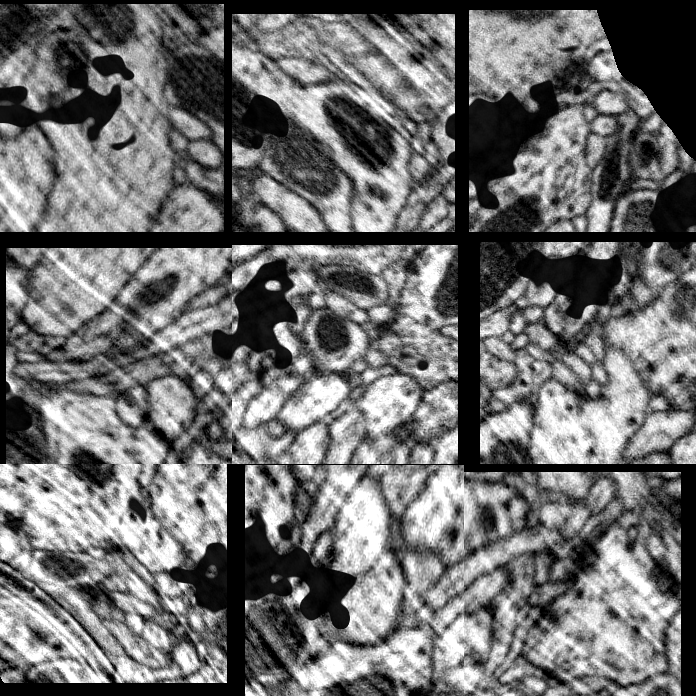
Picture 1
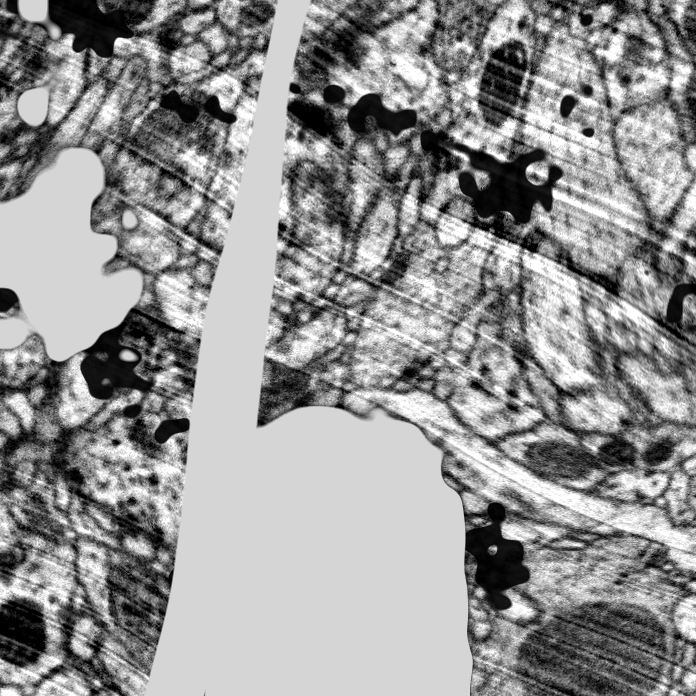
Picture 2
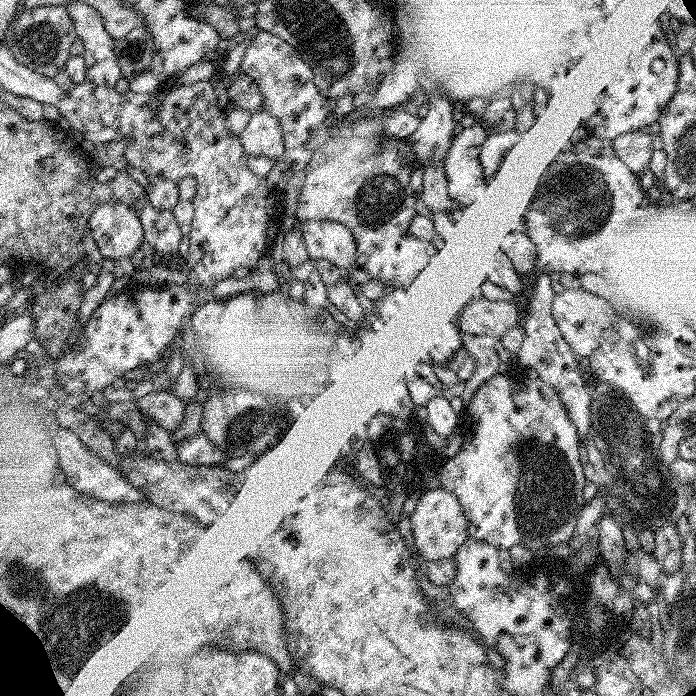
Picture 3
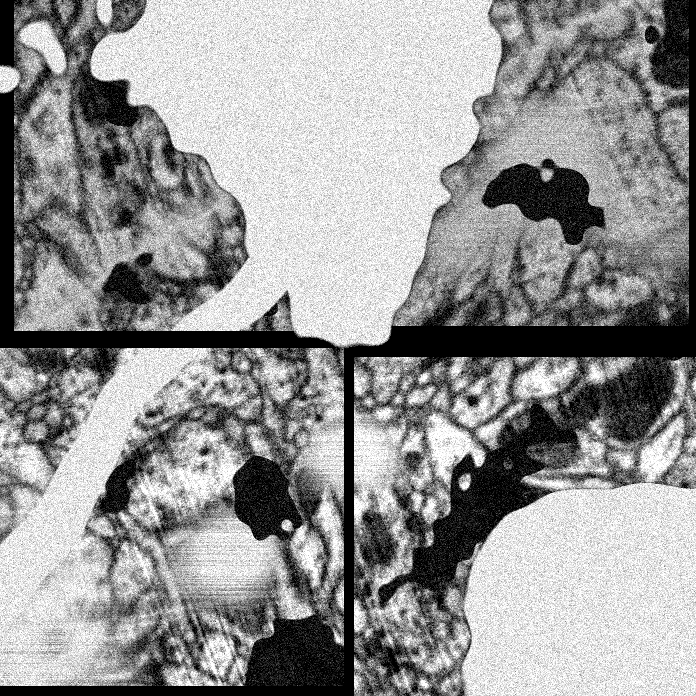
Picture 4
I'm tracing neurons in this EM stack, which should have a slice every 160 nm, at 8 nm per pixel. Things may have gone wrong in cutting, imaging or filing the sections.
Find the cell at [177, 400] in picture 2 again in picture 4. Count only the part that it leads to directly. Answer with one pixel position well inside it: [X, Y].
[256, 434]

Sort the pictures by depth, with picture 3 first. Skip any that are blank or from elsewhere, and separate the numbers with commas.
3, 1, 4, 2

